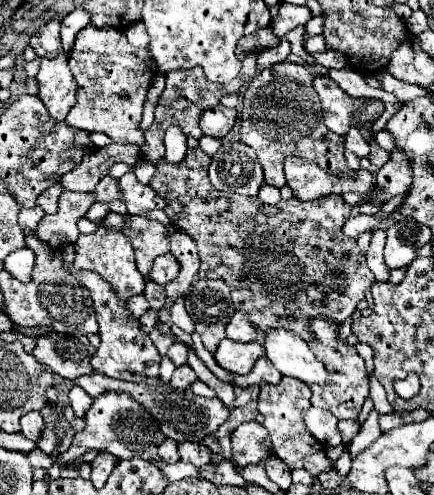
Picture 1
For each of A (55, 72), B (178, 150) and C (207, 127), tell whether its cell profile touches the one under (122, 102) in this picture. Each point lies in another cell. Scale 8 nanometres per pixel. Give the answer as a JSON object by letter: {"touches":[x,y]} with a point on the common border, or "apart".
{"A":{"touches":[76,86]},"B":"apart","C":"apart"}

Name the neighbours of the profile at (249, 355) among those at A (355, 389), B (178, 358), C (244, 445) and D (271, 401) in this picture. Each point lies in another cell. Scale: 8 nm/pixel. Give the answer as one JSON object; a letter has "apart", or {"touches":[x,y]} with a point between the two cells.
{"A":"apart","B":"apart","C":"apart","D":"apart"}

